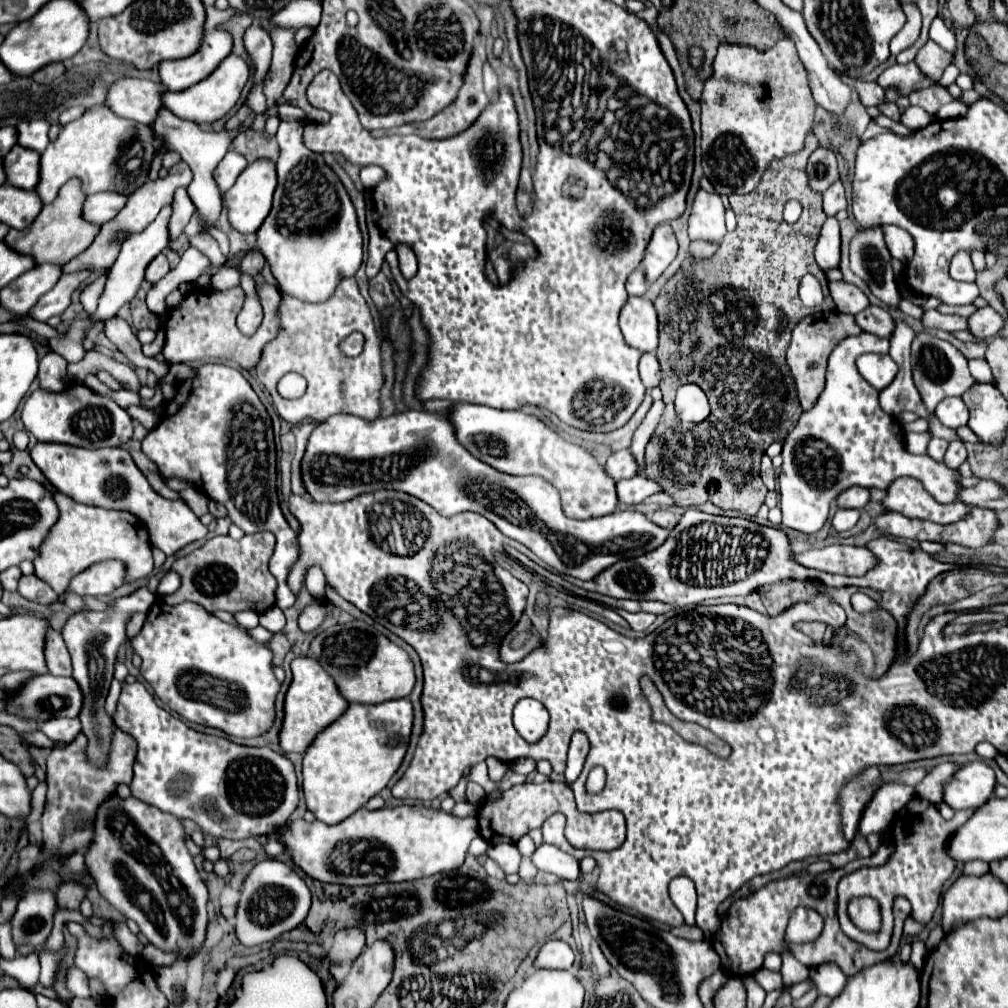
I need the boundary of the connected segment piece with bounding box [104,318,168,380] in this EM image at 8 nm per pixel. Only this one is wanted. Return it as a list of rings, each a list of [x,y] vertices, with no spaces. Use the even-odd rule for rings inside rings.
[[[112,318],[104,324],[106,328],[106,336],[116,344],[116,348],[136,366],[150,370],[152,374],[156,374],[156,378],[164,378],[168,374],[168,364],[160,364],[156,358],[146,358],[142,354],[142,346],[136,338],[136,334],[132,332],[132,328],[122,320],[122,318]]]

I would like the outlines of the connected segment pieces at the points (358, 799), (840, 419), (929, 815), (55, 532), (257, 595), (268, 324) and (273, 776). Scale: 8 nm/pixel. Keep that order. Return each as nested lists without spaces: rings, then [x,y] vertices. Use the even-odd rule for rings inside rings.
[[[400,698],[400,700],[388,700],[382,704],[350,704],[348,710],[344,712],[344,718],[340,722],[334,722],[312,742],[312,746],[304,754],[304,768],[302,768],[302,790],[306,798],[308,810],[316,816],[316,820],[334,826],[342,820],[346,820],[350,814],[354,814],[358,808],[366,806],[366,802],[376,796],[390,778],[396,774],[400,768],[404,754],[410,744],[410,734],[412,734],[412,720],[414,720],[414,710],[410,704],[410,698]],[[376,723],[384,723],[385,728],[377,728]]]
[[[862,332],[856,338],[840,342],[840,346],[830,354],[824,392],[816,406],[800,416],[796,428],[784,440],[784,464],[778,484],[780,510],[784,516],[782,524],[786,528],[814,534],[824,526],[830,504],[840,496],[840,492],[850,486],[888,490],[888,486],[900,476],[916,478],[940,504],[956,500],[956,490],[960,488],[958,470],[948,470],[948,466],[928,458],[928,454],[916,456],[906,450],[900,422],[880,408],[878,390],[860,376],[854,364],[860,354],[884,354],[888,352],[888,346],[890,342],[886,338]]]
[[[915,798],[910,800],[895,817],[891,829],[892,839],[895,846],[892,858],[878,868],[860,868],[852,874],[848,874],[846,878],[840,880],[838,884],[838,920],[840,920],[840,928],[842,932],[852,938],[854,942],[870,948],[870,950],[884,950],[890,944],[890,936],[892,936],[892,926],[894,926],[894,916],[892,916],[892,906],[894,906],[894,898],[896,896],[904,896],[912,902],[912,916],[914,920],[928,924],[940,894],[942,894],[942,886],[944,882],[952,876],[954,872],[954,858],[948,856],[948,840],[950,836],[970,818],[974,810],[960,810],[954,814],[952,820],[944,820],[938,812],[937,806],[930,804],[928,800]],[[928,830],[930,830],[930,838],[928,838]],[[930,854],[930,860],[928,860]],[[858,896],[870,896],[876,898],[882,906],[882,928],[876,934],[866,934],[860,932],[848,918],[846,906],[848,900],[858,898]]]
[[[58,491],[53,493],[53,498],[60,510],[60,518],[44,538],[40,552],[34,558],[34,568],[36,576],[48,582],[56,594],[62,594],[76,574],[104,560],[120,560],[126,566],[124,584],[152,574],[152,546],[148,530],[144,522],[140,522],[140,518],[132,516],[130,512],[76,504],[69,496]],[[106,516],[110,516],[112,520],[106,520]]]
[[[248,534],[242,540],[232,540],[230,536],[210,538],[202,548],[184,558],[178,558],[172,564],[172,570],[182,578],[182,586],[172,596],[164,596],[162,600],[170,606],[196,602],[208,612],[226,610],[234,614],[240,610],[268,610],[270,606],[274,606],[276,600],[276,578],[270,574],[268,568],[276,541],[273,538],[273,548],[268,550],[268,545],[271,547],[269,541],[271,538],[266,543],[266,534]]]
[[[256,284],[256,294],[262,304],[262,324],[258,326],[258,332],[254,336],[244,336],[238,326],[236,326],[236,316],[244,306],[246,294],[240,286],[230,288],[230,290],[202,290],[194,288],[190,290],[178,306],[168,308],[166,320],[164,320],[164,334],[166,334],[166,344],[164,344],[164,358],[166,362],[198,362],[204,358],[216,358],[216,360],[232,360],[240,364],[242,368],[250,370],[256,366],[260,360],[260,350],[264,348],[266,342],[276,338],[278,330],[278,316],[276,316],[276,306],[280,302],[278,290],[274,284]]]
[[[140,682],[122,684],[122,694],[112,718],[114,724],[124,734],[132,736],[138,744],[130,794],[180,820],[194,820],[206,834],[214,838],[244,840],[250,836],[266,836],[286,824],[298,806],[298,782],[294,764],[284,754],[278,754],[270,748],[240,746],[228,738],[208,736],[192,730],[182,720],[160,708],[154,702],[154,696]]]

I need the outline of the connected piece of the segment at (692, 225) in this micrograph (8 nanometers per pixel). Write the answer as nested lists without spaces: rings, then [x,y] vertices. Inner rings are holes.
[[[698,190],[688,220],[690,240],[720,242],[720,238],[724,238],[726,233],[725,207],[720,200],[720,194]]]

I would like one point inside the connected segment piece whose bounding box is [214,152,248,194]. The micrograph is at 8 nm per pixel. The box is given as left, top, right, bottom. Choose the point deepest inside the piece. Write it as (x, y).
(226, 172)

